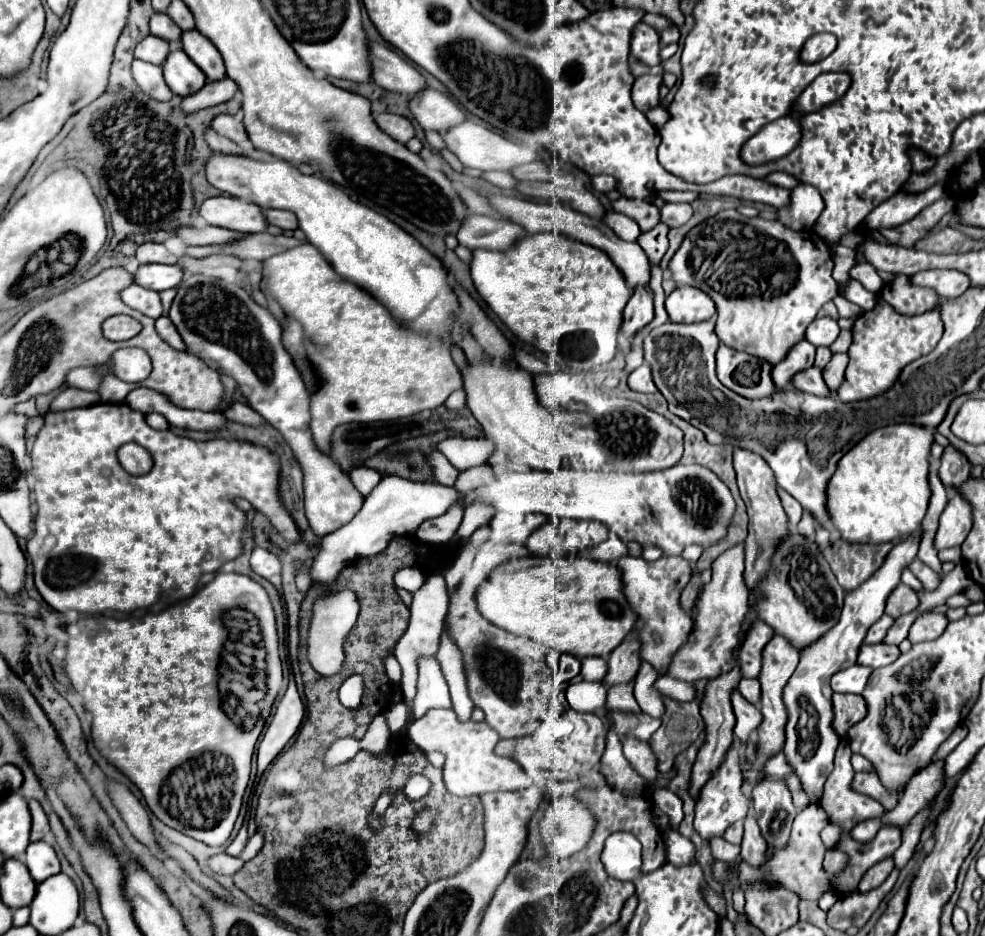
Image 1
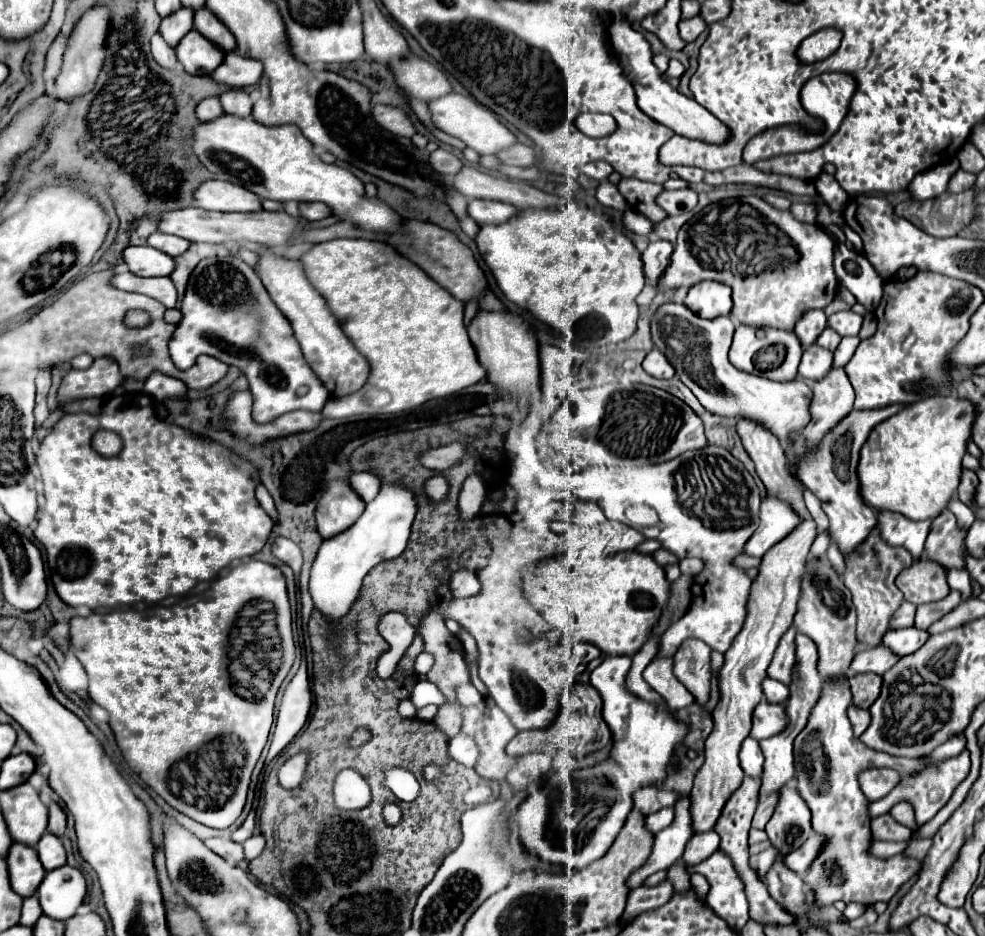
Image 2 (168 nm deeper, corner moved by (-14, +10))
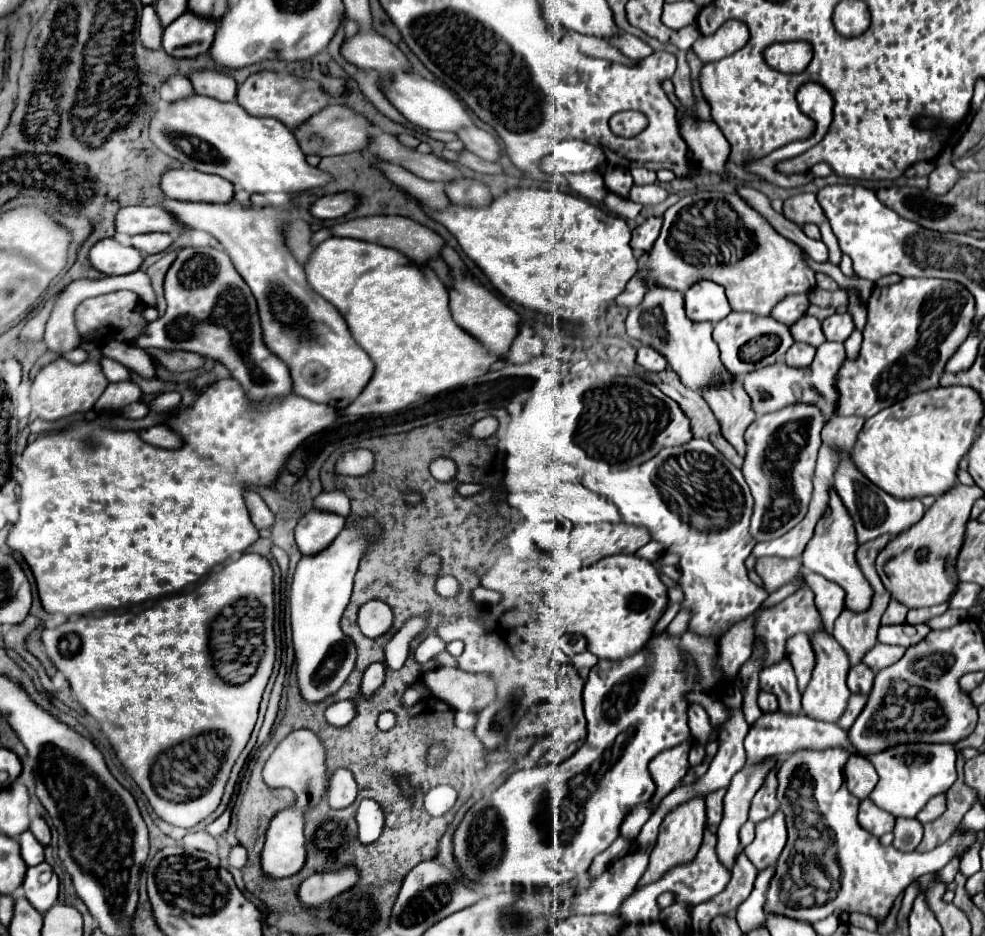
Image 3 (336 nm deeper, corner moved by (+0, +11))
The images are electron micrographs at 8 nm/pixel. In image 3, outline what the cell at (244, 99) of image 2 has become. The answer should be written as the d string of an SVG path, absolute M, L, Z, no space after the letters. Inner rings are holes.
M200 71L196 75L190 75L190 81L198 95L206 95L218 101L234 101L238 85L232 77L218 73L218 71Z

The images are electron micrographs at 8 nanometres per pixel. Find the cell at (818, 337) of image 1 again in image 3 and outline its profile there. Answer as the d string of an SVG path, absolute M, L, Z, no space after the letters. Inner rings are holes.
M834 313L822 321L822 329L828 341L842 343L854 331L854 323L848 313Z

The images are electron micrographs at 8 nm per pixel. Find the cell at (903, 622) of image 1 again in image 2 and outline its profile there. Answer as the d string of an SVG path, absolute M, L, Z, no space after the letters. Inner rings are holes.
M952 590L952 592L950 592L944 600L940 600L940 602L930 602L930 604L918 606L914 626L920 628L920 630L926 630L932 622L936 622L936 620L940 620L942 616L946 616L948 612L952 612L960 602L962 602L960 594L958 594L956 590Z

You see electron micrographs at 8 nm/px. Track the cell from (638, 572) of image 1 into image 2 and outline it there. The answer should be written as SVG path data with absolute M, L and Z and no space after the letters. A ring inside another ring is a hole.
M698 638L684 640L674 654L676 678L694 694L696 704L704 706L710 700L712 690L712 648Z

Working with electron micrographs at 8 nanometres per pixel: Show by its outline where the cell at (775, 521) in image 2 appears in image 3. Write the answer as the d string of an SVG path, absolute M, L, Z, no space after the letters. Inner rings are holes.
M792 403L756 419L756 423L748 427L748 455L744 459L742 473L754 497L754 515L750 525L754 541L782 537L804 519L812 495L812 475L818 449L822 445L820 433L824 423L826 415L820 407L810 403Z

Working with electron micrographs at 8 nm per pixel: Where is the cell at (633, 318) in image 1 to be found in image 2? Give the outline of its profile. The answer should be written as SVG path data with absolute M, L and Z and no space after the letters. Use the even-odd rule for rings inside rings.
M656 240L648 244L646 252L642 254L644 274L648 278L648 284L656 284L656 280L662 276L662 272L670 264L670 254L672 254L672 244L668 240Z

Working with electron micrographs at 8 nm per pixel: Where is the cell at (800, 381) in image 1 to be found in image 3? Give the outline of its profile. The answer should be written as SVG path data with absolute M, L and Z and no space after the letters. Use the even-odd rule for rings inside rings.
M794 343L794 345L788 349L784 361L786 361L790 367L796 367L796 369L808 367L808 365L812 363L812 359L814 359L814 353L816 353L816 349L814 349L812 345Z

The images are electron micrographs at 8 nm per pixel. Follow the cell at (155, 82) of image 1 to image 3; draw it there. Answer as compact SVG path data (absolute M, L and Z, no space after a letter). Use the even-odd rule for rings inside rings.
M144 7L144 13L142 13L142 23L140 23L140 41L146 49L160 49L162 45L162 27L158 23L158 17L156 17L156 11L154 7Z

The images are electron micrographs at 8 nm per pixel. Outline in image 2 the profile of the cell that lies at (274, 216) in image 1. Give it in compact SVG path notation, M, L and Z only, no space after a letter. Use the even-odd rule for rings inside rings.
M310 202L310 204L300 204L300 214L308 220L322 220L322 218L328 218L332 212L326 208L326 204Z

